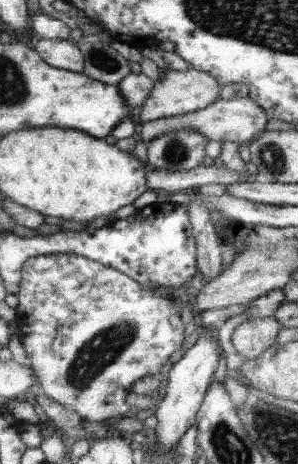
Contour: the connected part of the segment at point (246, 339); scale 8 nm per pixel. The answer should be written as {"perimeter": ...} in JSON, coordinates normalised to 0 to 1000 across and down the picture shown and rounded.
{"perimeter":[[[916,679],[836,685],[785,707],[775,733],[805,765],[849,776],[930,739],[926,724],[946,707]]]}

